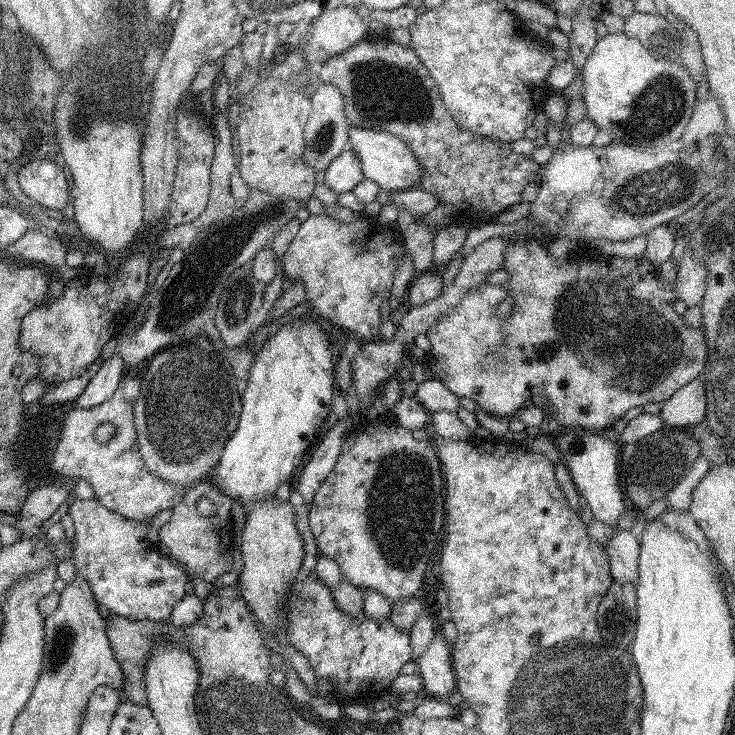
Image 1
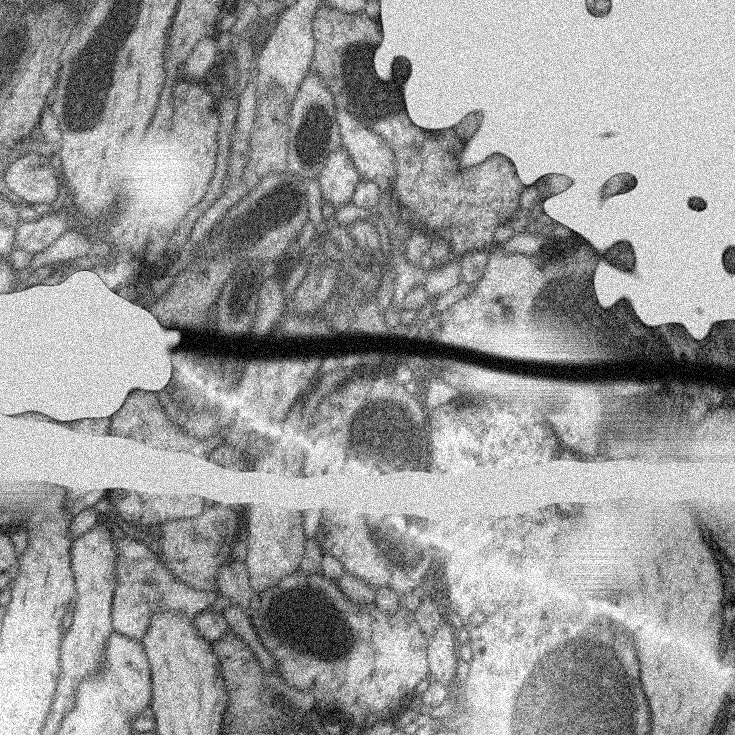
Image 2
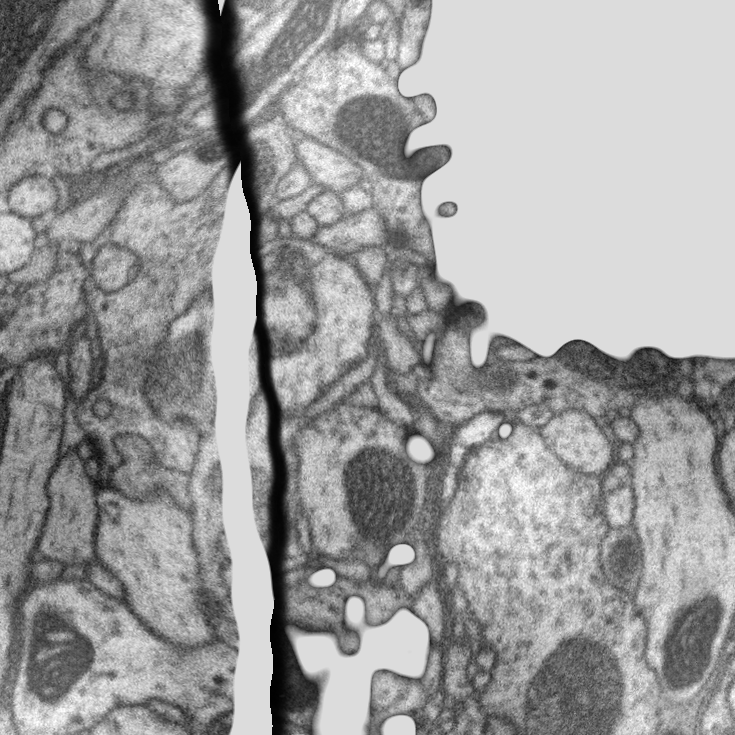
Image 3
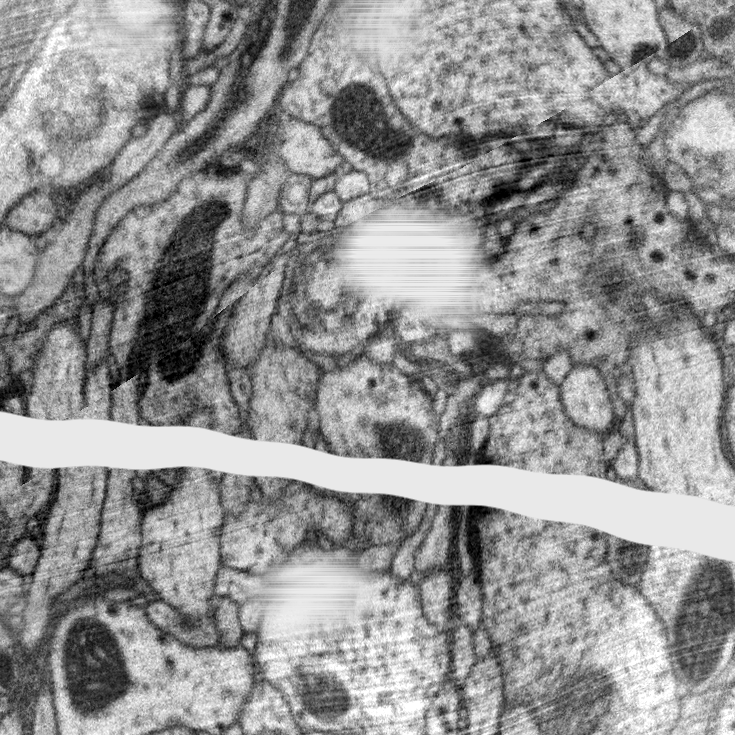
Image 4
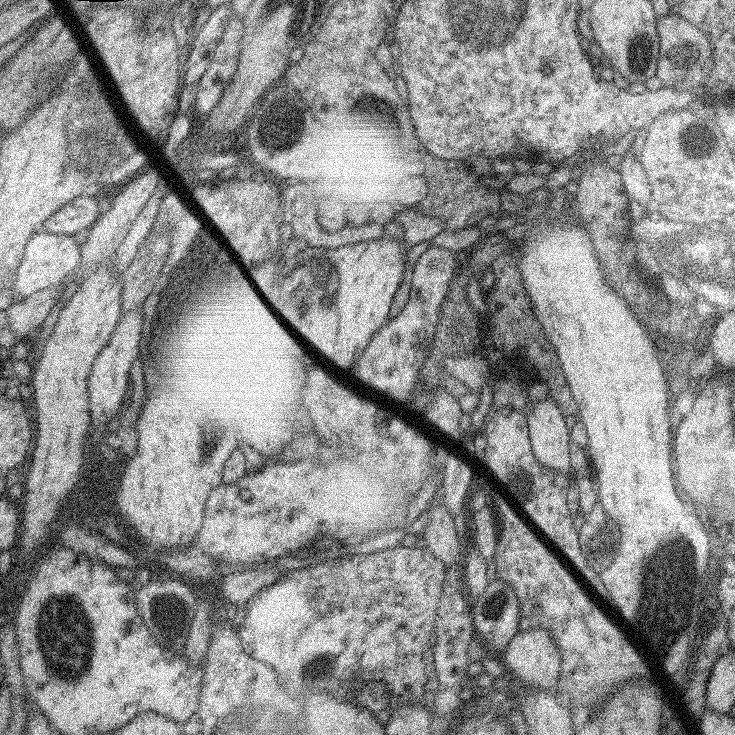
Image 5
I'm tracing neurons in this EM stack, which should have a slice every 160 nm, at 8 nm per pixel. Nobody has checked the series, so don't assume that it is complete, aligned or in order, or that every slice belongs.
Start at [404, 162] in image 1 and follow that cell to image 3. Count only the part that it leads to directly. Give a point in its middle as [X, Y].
[333, 171]

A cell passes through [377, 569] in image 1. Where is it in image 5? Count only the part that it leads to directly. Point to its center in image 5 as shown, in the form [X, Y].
[344, 399]

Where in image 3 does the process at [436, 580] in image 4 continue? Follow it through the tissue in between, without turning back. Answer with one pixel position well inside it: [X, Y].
[428, 606]

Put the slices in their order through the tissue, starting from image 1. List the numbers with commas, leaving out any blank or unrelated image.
1, 2, 3, 4, 5

